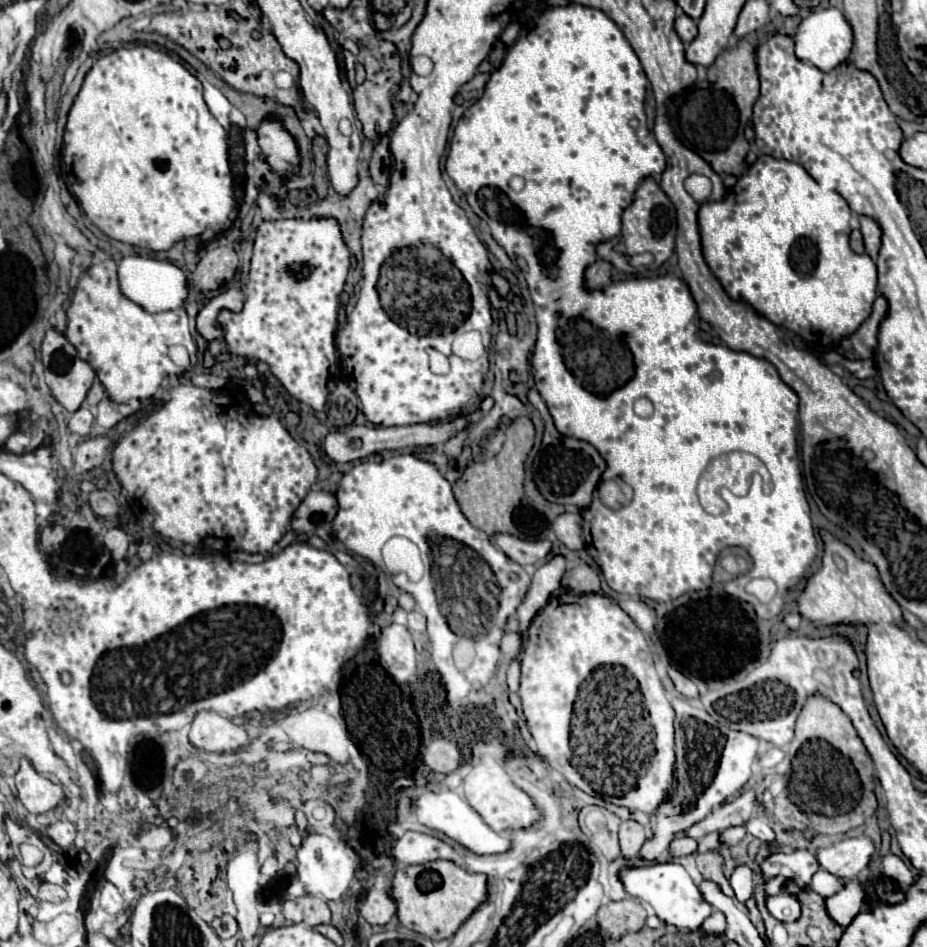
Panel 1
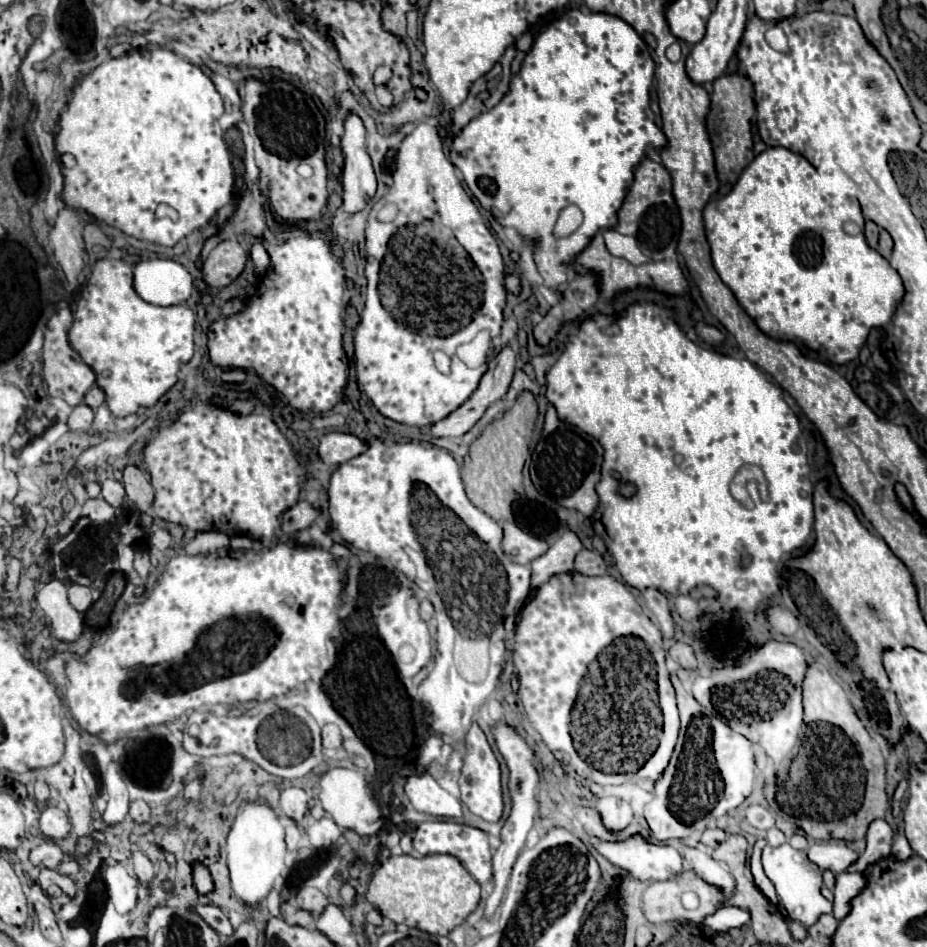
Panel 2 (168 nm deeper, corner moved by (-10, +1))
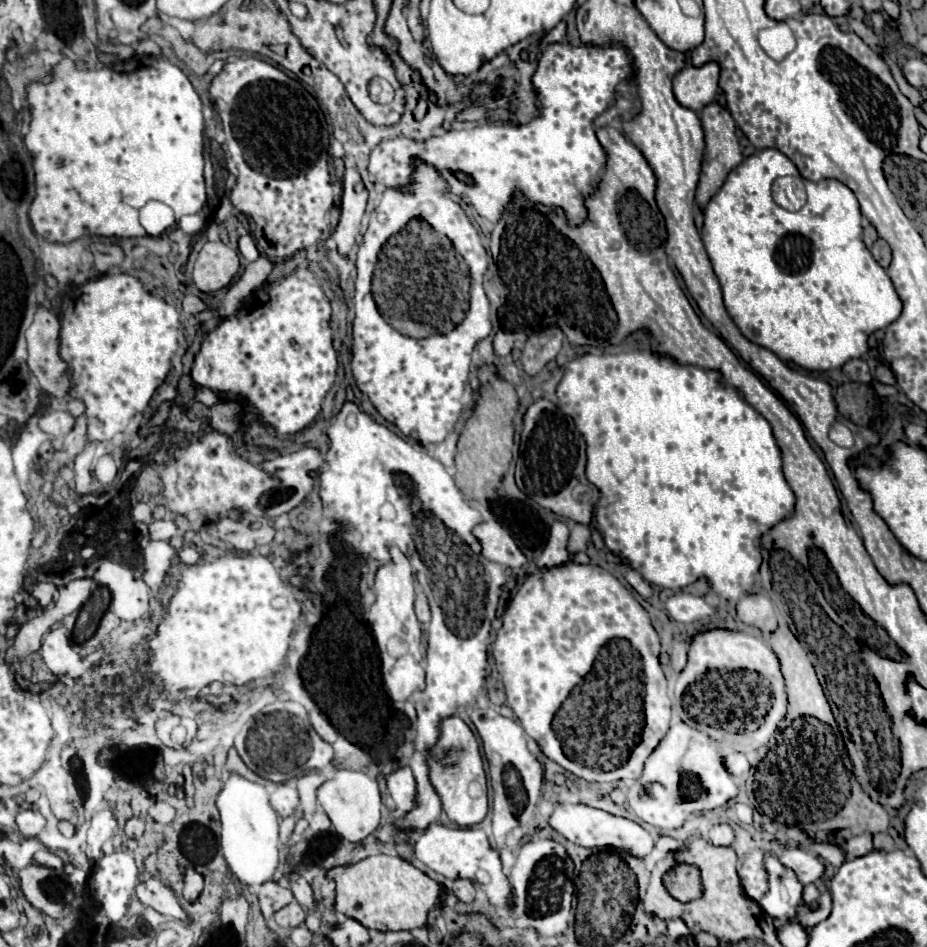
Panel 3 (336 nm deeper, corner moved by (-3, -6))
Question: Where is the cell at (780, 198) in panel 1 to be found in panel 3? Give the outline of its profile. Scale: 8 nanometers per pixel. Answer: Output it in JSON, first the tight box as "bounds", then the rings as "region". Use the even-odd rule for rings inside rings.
{"bounds":[702,148,902,372],"region":[[[764,148],[764,150],[754,152],[752,156],[744,158],[744,162],[740,166],[736,166],[728,174],[724,186],[718,190],[718,194],[708,202],[708,206],[704,210],[702,240],[704,240],[704,246],[706,246],[708,258],[710,258],[712,266],[714,266],[714,272],[716,272],[716,276],[720,280],[726,310],[732,316],[734,324],[740,328],[740,332],[748,340],[752,340],[754,344],[772,350],[776,356],[780,356],[780,360],[794,362],[794,364],[798,364],[798,366],[802,366],[806,370],[812,370],[812,372],[832,370],[832,368],[844,366],[852,358],[864,358],[866,352],[868,352],[868,336],[874,330],[880,330],[880,328],[886,328],[888,324],[892,324],[902,312],[902,302],[900,302],[900,298],[898,298],[898,294],[896,294],[896,290],[892,286],[892,280],[888,278],[884,268],[872,258],[870,250],[862,242],[862,212],[860,212],[860,206],[858,206],[858,200],[856,200],[854,192],[846,184],[842,184],[838,180],[806,180],[800,174],[800,170],[792,164],[792,160],[788,160],[788,156],[784,156],[776,148]],[[784,174],[800,176],[804,180],[807,195],[806,206],[800,208],[798,212],[788,212],[788,210],[780,208],[778,204],[774,204],[774,200],[772,200],[772,190],[770,190],[772,182],[778,176],[784,176]]]}

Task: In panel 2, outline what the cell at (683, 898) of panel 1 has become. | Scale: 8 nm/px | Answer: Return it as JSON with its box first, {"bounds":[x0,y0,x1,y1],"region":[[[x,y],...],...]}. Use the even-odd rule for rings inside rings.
{"bounds":[591,835,683,881],"region":[[[635,835],[623,843],[603,843],[597,839],[591,839],[595,849],[615,867],[623,869],[631,879],[635,881],[665,881],[665,877],[675,877],[675,873],[683,873],[683,857],[677,849],[667,845],[651,845],[643,837]]]}

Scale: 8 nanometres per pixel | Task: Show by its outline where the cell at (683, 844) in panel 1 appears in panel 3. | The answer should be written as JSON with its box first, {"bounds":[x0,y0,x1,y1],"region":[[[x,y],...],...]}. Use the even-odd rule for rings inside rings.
{"bounds":[708,824,734,846],"region":[[[727,824],[712,828],[708,837],[714,846],[730,846],[734,842],[734,832],[732,832],[732,828]]]}

